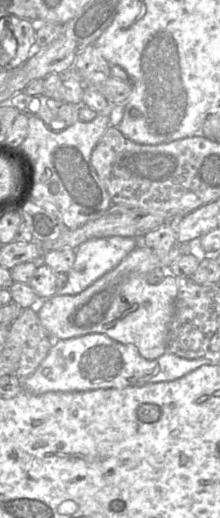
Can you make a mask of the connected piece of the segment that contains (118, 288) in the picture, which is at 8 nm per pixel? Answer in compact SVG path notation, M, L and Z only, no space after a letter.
M199 239L188 244L176 244L163 258L151 249L138 245L113 270L76 295L54 295L41 301L35 308L43 328L54 340L69 339L92 333L105 334L122 344L133 344L140 355L148 360L157 359L167 351L167 336L178 293L178 278L169 274L158 284L149 284L147 275L157 268L168 267L185 253L200 253Z

